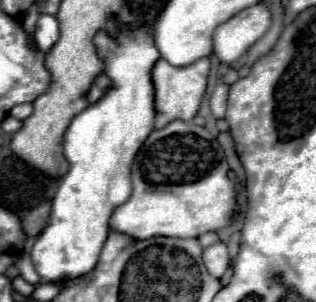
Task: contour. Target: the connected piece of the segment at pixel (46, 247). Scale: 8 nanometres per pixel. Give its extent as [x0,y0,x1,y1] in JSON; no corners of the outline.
[30,28,160,282]

